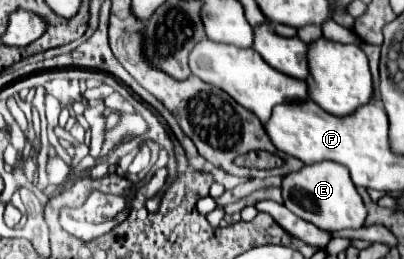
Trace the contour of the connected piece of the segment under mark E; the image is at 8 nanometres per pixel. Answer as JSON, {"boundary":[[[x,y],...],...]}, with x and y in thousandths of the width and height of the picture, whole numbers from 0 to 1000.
{"boundary":[[[787,625],[772,641],[752,641],[743,664],[703,680],[698,757],[708,803],[718,803],[733,834],[772,857],[797,888],[851,888],[906,873],[911,803],[901,795],[901,772],[886,749],[861,656],[842,633]]]}

